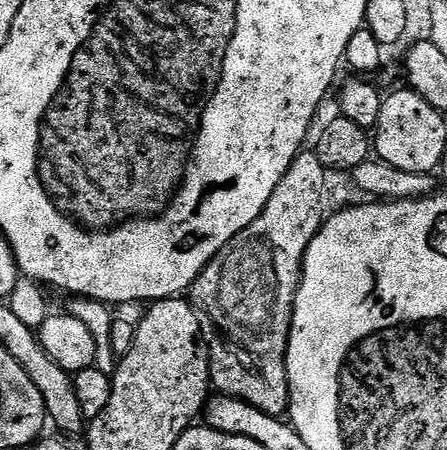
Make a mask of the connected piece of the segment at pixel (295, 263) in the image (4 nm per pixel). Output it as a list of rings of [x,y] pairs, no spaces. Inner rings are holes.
[[[316,152],[298,153],[283,179],[279,179],[279,187],[271,191],[271,199],[267,199],[267,207],[263,207],[259,219],[243,227],[235,239],[228,241],[223,251],[219,251],[219,255],[207,263],[205,270],[193,280],[191,286],[193,308],[225,336],[225,341],[212,346],[209,355],[212,388],[222,394],[243,399],[251,403],[251,407],[259,407],[259,411],[272,417],[284,418],[289,412],[289,376],[285,360],[289,332],[293,326],[293,304],[297,298],[297,289],[301,286],[305,252],[323,224],[321,204],[325,201],[325,176],[326,167],[319,163]]]

